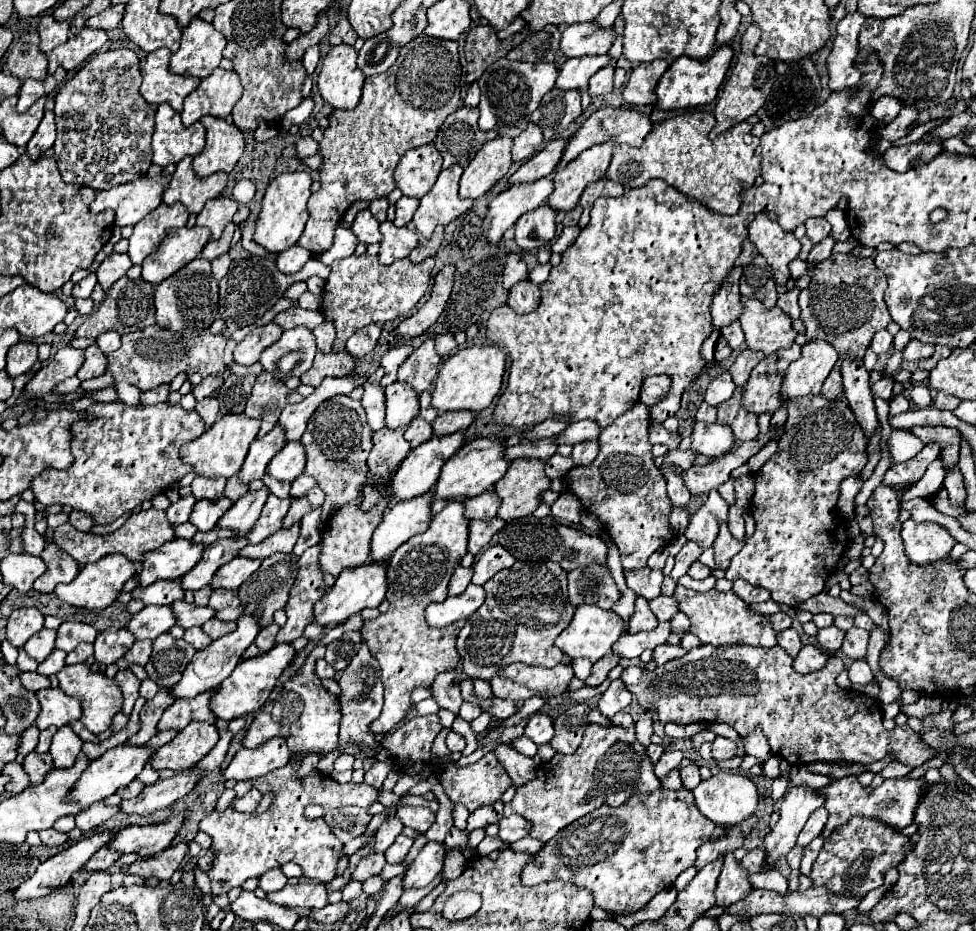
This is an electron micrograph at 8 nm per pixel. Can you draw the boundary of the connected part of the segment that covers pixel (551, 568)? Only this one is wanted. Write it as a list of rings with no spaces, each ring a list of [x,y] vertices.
[[[515,562],[487,580],[483,588],[487,592],[483,606],[467,618],[457,636],[463,672],[469,678],[491,682],[513,662],[557,666],[563,652],[553,642],[573,618],[573,606],[567,598],[567,572],[557,562]]]

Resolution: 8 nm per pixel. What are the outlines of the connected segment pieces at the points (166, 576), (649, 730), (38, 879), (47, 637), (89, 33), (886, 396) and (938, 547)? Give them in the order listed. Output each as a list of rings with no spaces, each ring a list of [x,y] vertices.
[[[175,538],[165,542],[157,550],[145,552],[141,560],[141,572],[137,574],[139,586],[149,586],[157,580],[177,580],[193,564],[199,562],[203,546],[191,544],[191,540]]]
[[[647,710],[641,714],[641,718],[635,722],[635,732],[637,732],[637,740],[643,744],[643,746],[649,746],[649,738],[653,734],[653,716],[655,716],[655,710]]]
[[[111,832],[93,834],[91,838],[79,840],[67,850],[55,854],[47,862],[43,862],[35,874],[21,884],[17,890],[13,890],[13,900],[33,900],[51,894],[55,888],[65,886],[71,880],[71,874],[81,870],[81,866],[99,850],[103,848],[111,838]]]
[[[43,628],[39,634],[35,634],[33,638],[27,640],[27,644],[23,646],[23,650],[25,650],[31,658],[35,658],[37,662],[43,662],[43,660],[51,654],[51,650],[55,648],[53,642],[55,642],[55,630]]]
[[[85,26],[77,36],[69,38],[65,44],[57,46],[47,54],[49,74],[53,74],[57,66],[63,66],[65,70],[81,66],[91,54],[95,54],[105,44],[105,40],[107,40],[105,30],[95,30]]]
[[[887,376],[881,378],[879,382],[875,382],[871,386],[871,392],[873,392],[873,396],[879,396],[879,398],[891,402],[891,396],[893,396],[893,378],[887,378]]]
[[[903,522],[901,530],[907,558],[917,566],[929,566],[949,556],[955,546],[955,538],[949,530],[937,522]]]

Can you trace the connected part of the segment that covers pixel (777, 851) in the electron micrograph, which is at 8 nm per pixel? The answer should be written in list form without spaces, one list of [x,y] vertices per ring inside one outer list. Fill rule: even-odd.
[[[789,788],[781,802],[781,818],[777,826],[765,836],[765,866],[763,872],[775,870],[775,862],[795,846],[799,832],[803,830],[807,818],[823,806],[823,798],[811,788]]]

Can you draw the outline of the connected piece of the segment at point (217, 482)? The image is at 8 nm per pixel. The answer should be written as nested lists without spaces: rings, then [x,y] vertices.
[[[195,476],[195,480],[191,482],[191,490],[193,496],[197,500],[217,500],[223,498],[223,490],[225,490],[225,478],[205,478],[205,476]]]

